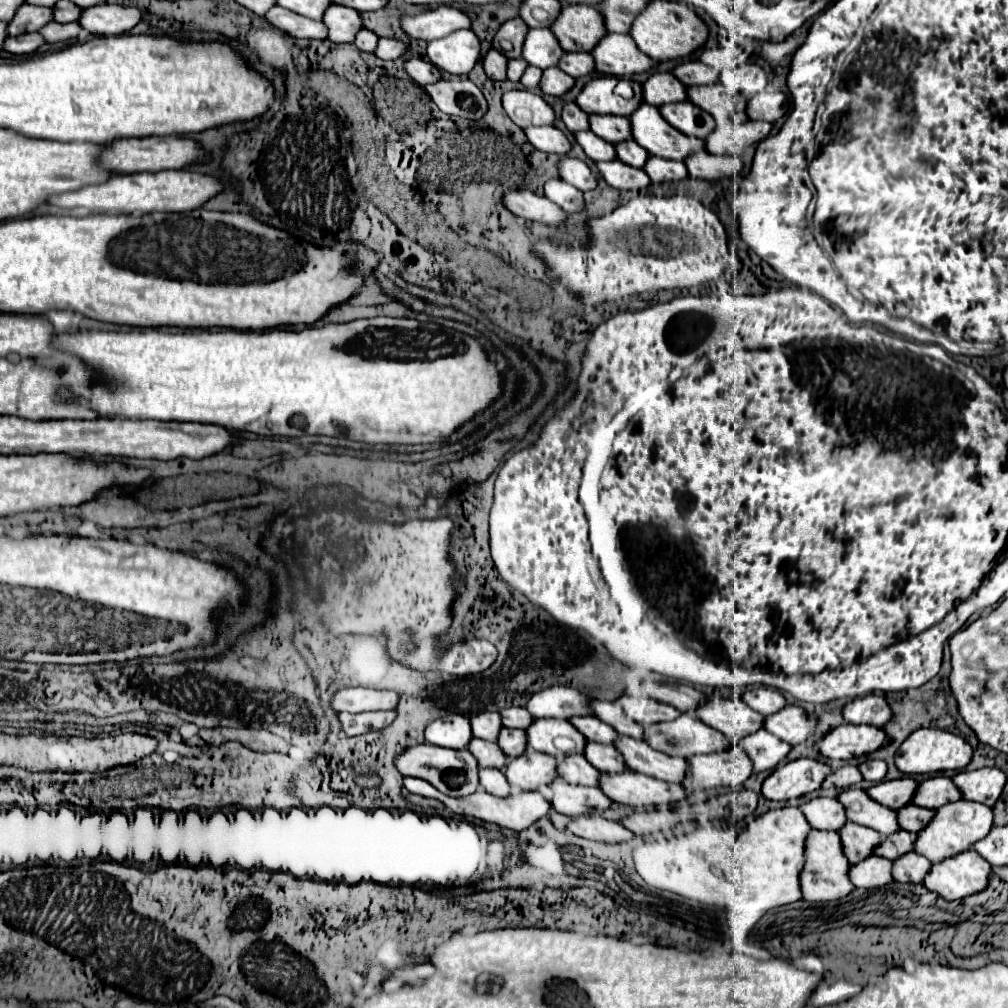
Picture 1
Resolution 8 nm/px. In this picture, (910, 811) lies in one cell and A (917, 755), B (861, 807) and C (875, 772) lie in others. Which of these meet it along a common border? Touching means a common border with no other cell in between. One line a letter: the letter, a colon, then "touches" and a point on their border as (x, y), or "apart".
A: apart
B: touches (897, 820)
C: apart

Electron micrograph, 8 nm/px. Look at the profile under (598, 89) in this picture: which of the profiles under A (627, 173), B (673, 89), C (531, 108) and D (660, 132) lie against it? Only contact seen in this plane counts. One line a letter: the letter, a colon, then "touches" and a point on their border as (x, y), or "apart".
A: apart
B: touches (641, 93)
C: apart
D: touches (635, 108)

